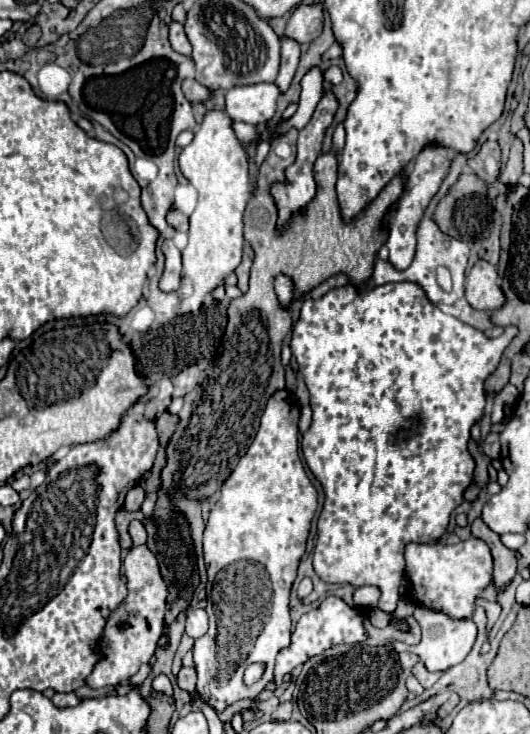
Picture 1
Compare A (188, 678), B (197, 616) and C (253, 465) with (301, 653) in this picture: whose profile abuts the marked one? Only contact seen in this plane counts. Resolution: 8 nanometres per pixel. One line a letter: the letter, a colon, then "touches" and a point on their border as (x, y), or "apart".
A: apart
B: apart
C: touches (279, 652)

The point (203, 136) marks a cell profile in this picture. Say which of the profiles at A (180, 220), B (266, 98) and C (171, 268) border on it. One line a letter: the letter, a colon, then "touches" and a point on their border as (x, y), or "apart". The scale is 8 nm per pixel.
A: touches (187, 225)
B: touches (227, 114)
C: touches (181, 264)

